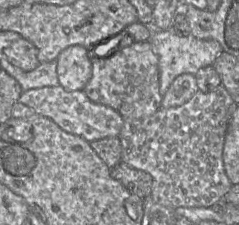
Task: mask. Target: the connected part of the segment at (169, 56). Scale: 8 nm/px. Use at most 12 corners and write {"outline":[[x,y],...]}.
{"outline":[[152,29],[162,97],[177,76],[213,66],[216,40]]}

